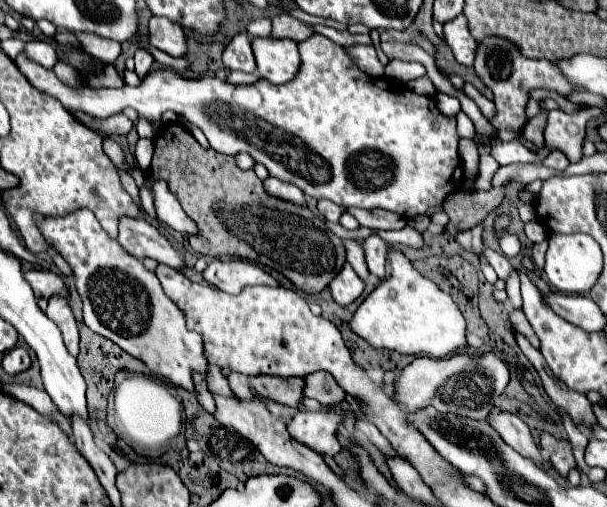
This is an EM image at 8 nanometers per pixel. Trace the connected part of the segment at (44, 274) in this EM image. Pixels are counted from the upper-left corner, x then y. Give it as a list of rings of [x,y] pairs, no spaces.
[[[32,269],[32,271],[26,271],[24,277],[32,285],[36,297],[44,297],[44,299],[50,299],[54,295],[64,297],[64,299],[70,297],[70,291],[68,291],[66,283],[62,281],[62,277],[52,273],[52,271],[42,271],[42,269],[36,271],[36,269]]]

